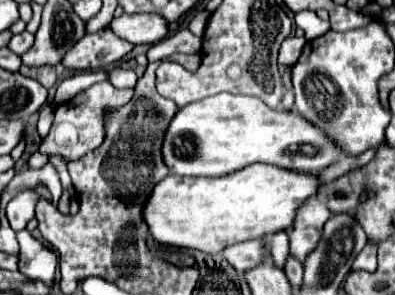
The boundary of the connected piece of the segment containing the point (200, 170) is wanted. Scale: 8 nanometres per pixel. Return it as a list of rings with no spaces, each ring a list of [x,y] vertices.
[[[219,93],[181,107],[165,131],[161,155],[169,171],[181,177],[223,177],[251,163],[267,163],[295,173],[309,173],[319,171],[341,157],[339,149],[335,149],[335,145],[331,145],[331,141],[327,141],[323,133],[319,133],[309,121],[299,117],[295,111],[273,111],[257,97],[231,93]]]

